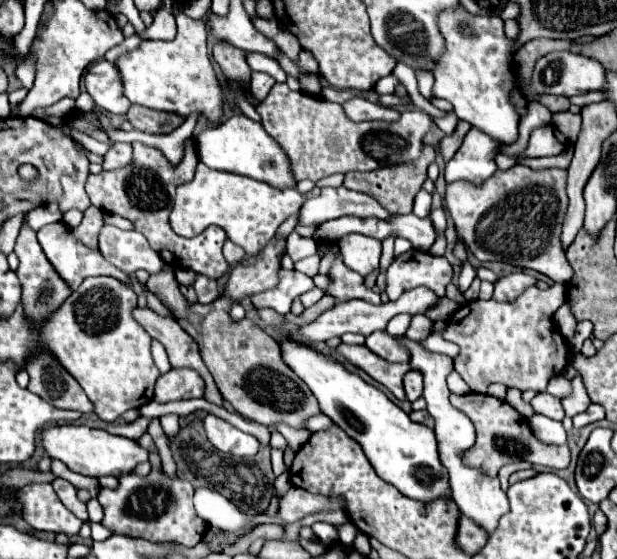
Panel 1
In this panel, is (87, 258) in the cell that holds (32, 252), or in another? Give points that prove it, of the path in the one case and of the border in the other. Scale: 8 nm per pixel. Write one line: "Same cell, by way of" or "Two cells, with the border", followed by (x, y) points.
Two cells, with the border (37, 232), (37, 238), (42, 246), (45, 258), (52, 264), (56, 273), (68, 285), (71, 292)

